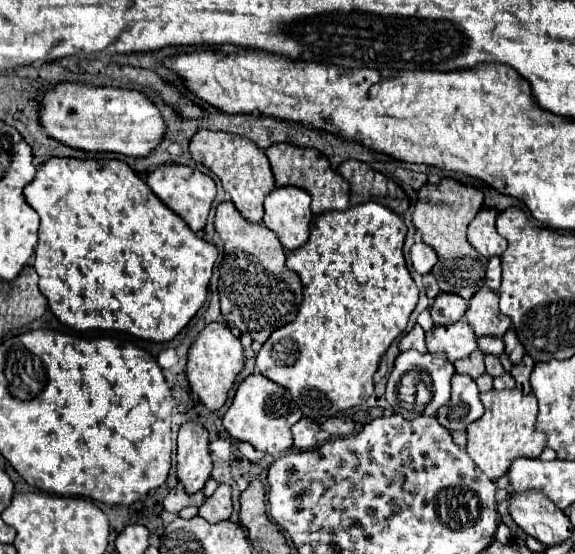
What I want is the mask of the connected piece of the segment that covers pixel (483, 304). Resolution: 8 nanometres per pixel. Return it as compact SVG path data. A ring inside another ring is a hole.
M482 287L468 301L466 321L472 325L476 337L482 337L482 335L504 337L504 333L512 325L510 317L502 315L502 311L498 309L498 295L494 291L490 291L488 287Z

